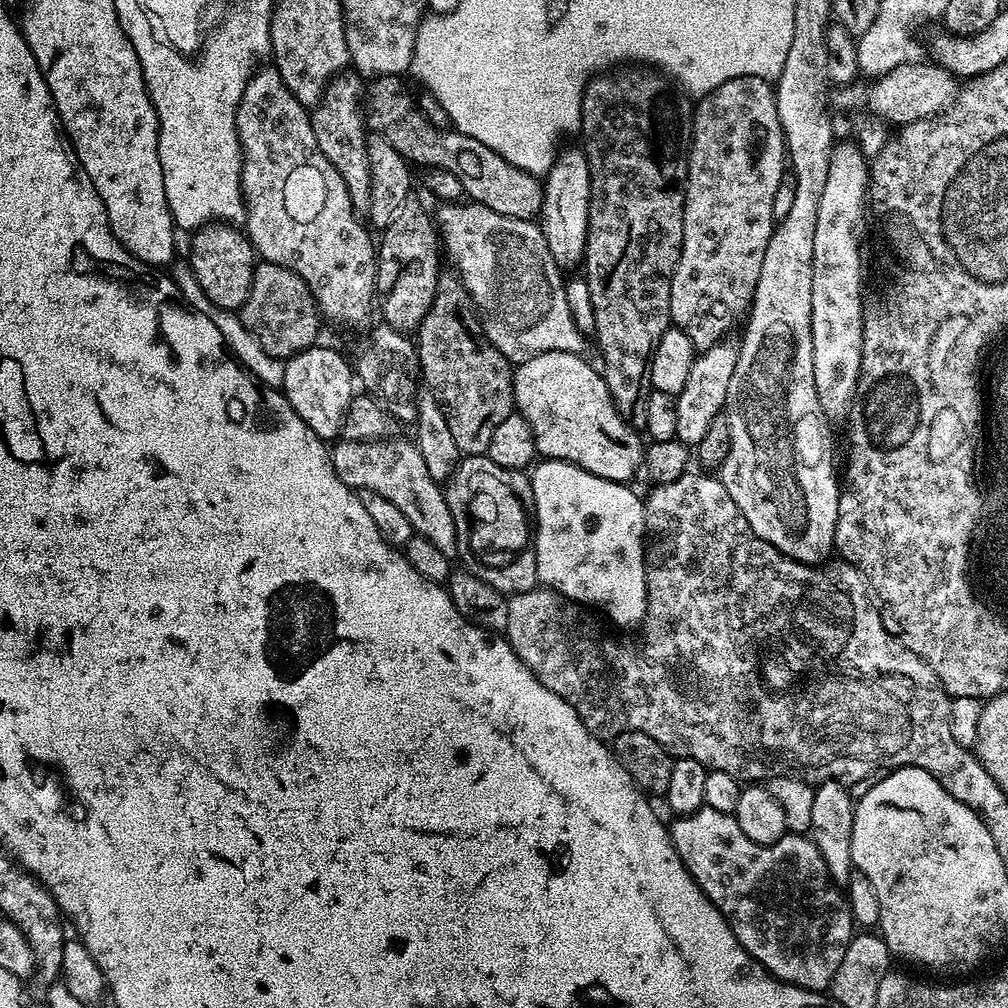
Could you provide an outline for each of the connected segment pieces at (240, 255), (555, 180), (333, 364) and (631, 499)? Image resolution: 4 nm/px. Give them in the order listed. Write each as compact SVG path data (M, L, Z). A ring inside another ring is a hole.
M216 224L197 231L192 240L192 272L204 296L220 310L239 310L250 294L254 270L258 263L251 240L236 226Z
M579 147L555 153L544 185L544 204L540 207L538 223L544 231L550 254L557 264L567 266L584 258L588 241L588 207L590 206L590 170L588 157Z
M313 346L297 356L287 357L282 391L306 426L310 426L321 440L332 442L343 433L345 416L352 405L354 371L353 365L347 359L344 361L342 353L320 347Z
M541 459L531 469L530 479L534 498L535 579L567 600L601 608L620 628L643 625L648 614L645 501L641 497L639 500L627 483L598 478L565 460Z

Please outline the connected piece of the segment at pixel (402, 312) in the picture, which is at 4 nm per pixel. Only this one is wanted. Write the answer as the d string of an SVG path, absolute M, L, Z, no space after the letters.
M417 191L406 194L401 209L394 214L393 221L390 222L390 226L383 229L381 236L383 236L382 242L379 241L377 249L376 288L379 293L386 292L382 308L384 316L382 318L391 328L406 334L415 331L422 318L425 317L437 290L437 278L441 267L438 258L440 236L433 215L431 218Z

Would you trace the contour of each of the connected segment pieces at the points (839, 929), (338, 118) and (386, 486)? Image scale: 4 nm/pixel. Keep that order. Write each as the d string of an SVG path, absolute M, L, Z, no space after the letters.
M707 806L698 809L697 812L677 815L675 819L676 821L671 821L670 824L672 845L678 850L688 873L695 878L696 885L712 899L714 907L722 915L727 916L728 925L731 926L732 933L738 938L740 945L763 966L765 972L775 976L776 979L783 980L786 984L797 984L799 988L808 988L812 992L827 989L838 970L838 965L842 962L842 954L846 954L846 946L852 941L854 921L847 895L842 891L841 886L839 888L832 881L832 872L828 869L831 868L829 861L824 860L818 846L804 834L785 834L782 839L775 840L772 844L759 844L746 838L746 834L742 834L742 826L738 826L733 813L719 812Z
M346 70L328 84L320 103L311 109L314 138L318 138L318 146L322 154L342 174L342 182L346 182L346 190L350 194L350 202L357 213L367 213L372 205L372 174L368 161L369 129L366 127L366 80L355 70Z
M337 439L330 451L338 478L342 478L344 485L350 489L381 496L386 498L386 502L398 506L398 510L406 514L415 535L425 536L442 554L455 557L458 552L456 523L448 509L443 487L430 478L430 470L426 468L415 443L394 441Z

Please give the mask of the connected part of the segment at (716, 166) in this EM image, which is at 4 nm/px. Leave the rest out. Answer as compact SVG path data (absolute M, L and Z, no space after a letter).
M743 76L742 78L730 78L722 82L713 92L707 96L699 97L692 114L692 149L688 151L688 183L684 185L684 240L680 243L680 257L676 263L676 269L672 275L670 286L670 314L672 324L690 338L692 345L697 350L709 348L711 344L723 339L728 327L736 319L743 317L749 309L752 295L756 292L756 283L762 274L762 262L766 258L766 246L770 242L774 231L772 211L774 210L774 194L778 194L778 186L786 178L786 145L782 122L778 118L778 106L776 105L776 93L769 81L757 76Z

